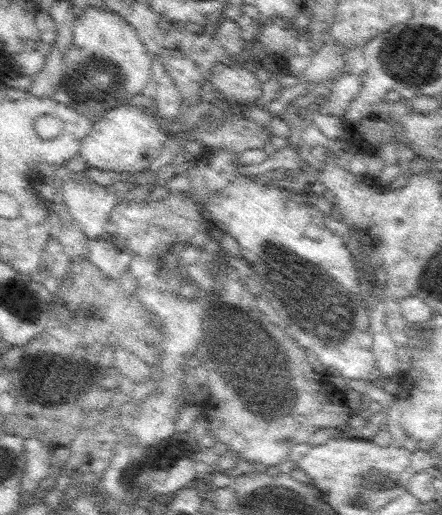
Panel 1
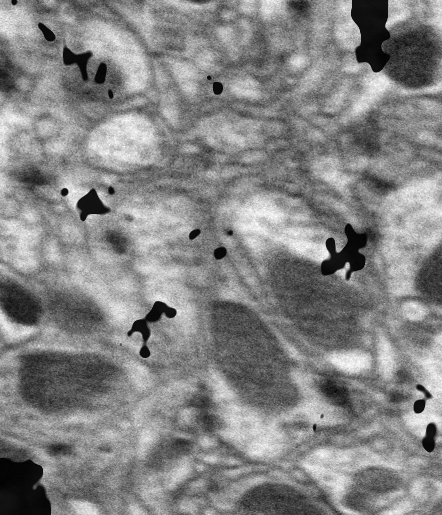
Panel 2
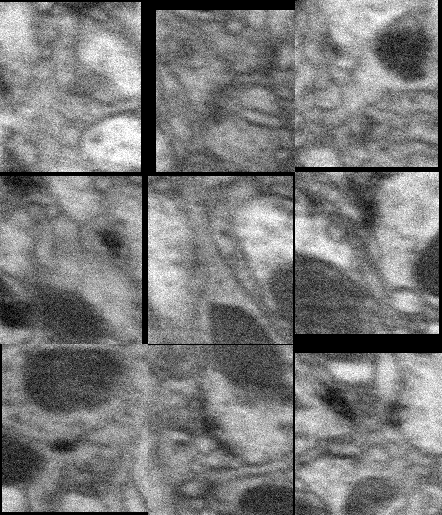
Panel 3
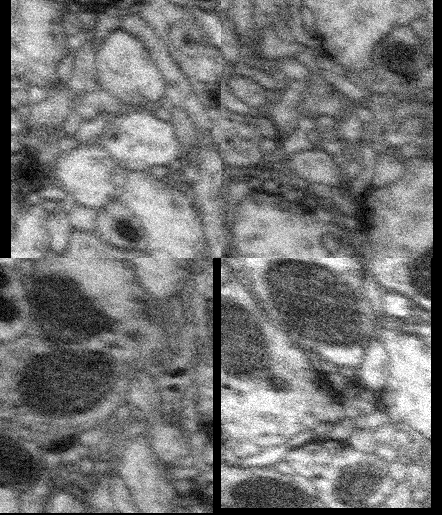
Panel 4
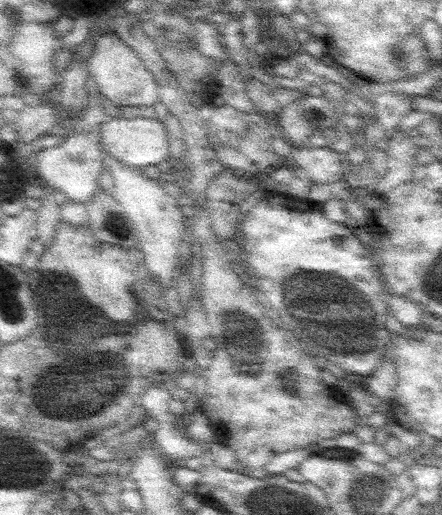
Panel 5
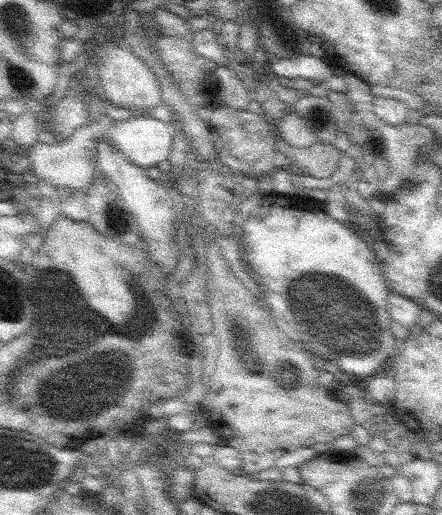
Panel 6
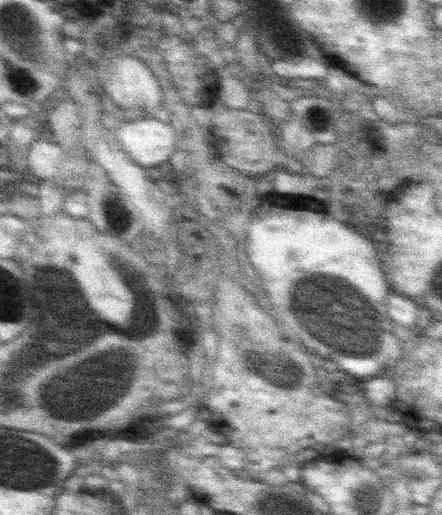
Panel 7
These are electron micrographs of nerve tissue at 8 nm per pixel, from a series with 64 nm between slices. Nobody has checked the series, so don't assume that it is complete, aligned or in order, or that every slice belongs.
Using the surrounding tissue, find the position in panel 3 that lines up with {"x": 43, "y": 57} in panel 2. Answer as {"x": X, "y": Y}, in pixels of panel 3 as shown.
{"x": 36, "y": 59}

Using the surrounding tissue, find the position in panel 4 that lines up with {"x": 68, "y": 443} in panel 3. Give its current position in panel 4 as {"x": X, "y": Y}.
{"x": 58, "y": 445}

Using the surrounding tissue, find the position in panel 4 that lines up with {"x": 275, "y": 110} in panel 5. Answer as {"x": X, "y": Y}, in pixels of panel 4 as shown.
{"x": 266, "y": 110}

